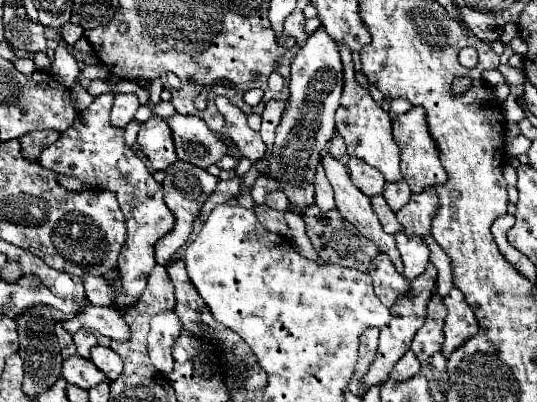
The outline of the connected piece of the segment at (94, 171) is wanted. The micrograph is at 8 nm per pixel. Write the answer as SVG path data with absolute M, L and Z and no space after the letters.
M105 92L93 100L93 104L79 112L73 126L59 136L59 140L49 146L39 156L39 164L57 170L65 176L75 176L81 182L93 186L95 190L111 190L117 194L119 206L127 220L127 240L121 248L121 284L111 286L107 280L97 280L97 276L83 274L83 284L87 298L93 306L109 306L115 310L127 310L137 304L145 290L147 276L155 266L153 248L155 242L173 230L175 216L163 202L163 188L153 180L149 168L143 160L125 146L123 130L109 126L109 110L113 104L113 94Z

